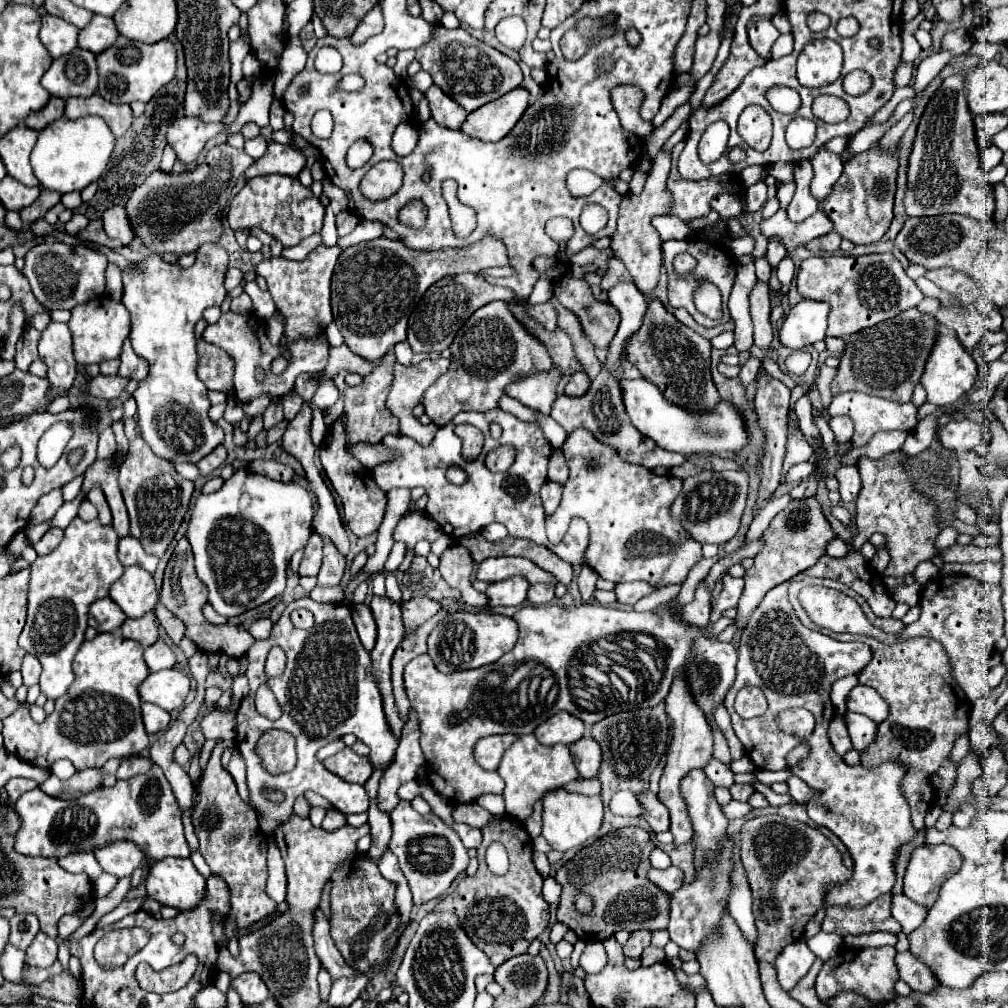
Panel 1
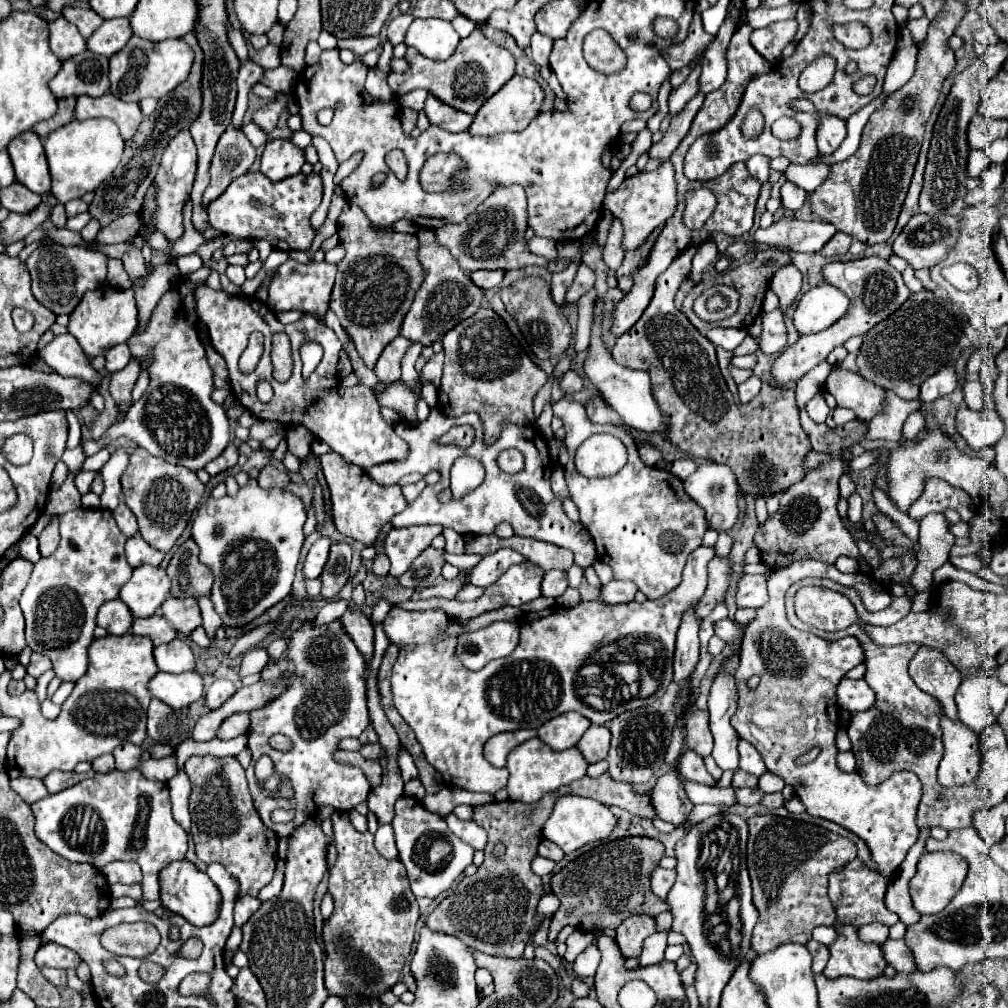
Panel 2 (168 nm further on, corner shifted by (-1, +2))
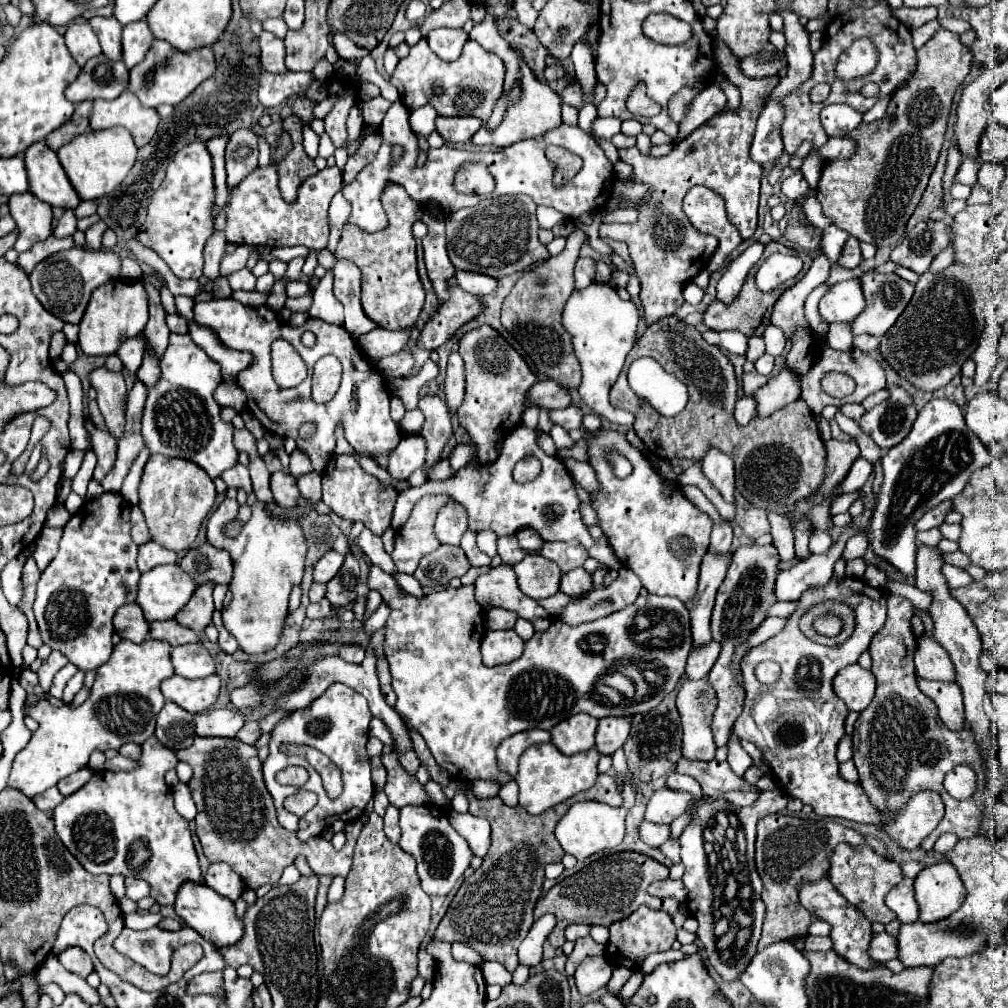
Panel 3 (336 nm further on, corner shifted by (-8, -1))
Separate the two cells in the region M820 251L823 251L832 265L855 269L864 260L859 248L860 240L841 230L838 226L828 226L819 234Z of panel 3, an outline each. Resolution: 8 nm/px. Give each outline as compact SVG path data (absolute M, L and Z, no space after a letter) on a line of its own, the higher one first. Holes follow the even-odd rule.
M828 226L819 234L820 251L823 251L832 265L838 265L845 241L849 238L847 231L838 226Z
M849 235L849 238L845 241L842 253L838 260L838 265L843 266L846 269L855 269L864 260L861 255L861 249L859 248L860 240Z

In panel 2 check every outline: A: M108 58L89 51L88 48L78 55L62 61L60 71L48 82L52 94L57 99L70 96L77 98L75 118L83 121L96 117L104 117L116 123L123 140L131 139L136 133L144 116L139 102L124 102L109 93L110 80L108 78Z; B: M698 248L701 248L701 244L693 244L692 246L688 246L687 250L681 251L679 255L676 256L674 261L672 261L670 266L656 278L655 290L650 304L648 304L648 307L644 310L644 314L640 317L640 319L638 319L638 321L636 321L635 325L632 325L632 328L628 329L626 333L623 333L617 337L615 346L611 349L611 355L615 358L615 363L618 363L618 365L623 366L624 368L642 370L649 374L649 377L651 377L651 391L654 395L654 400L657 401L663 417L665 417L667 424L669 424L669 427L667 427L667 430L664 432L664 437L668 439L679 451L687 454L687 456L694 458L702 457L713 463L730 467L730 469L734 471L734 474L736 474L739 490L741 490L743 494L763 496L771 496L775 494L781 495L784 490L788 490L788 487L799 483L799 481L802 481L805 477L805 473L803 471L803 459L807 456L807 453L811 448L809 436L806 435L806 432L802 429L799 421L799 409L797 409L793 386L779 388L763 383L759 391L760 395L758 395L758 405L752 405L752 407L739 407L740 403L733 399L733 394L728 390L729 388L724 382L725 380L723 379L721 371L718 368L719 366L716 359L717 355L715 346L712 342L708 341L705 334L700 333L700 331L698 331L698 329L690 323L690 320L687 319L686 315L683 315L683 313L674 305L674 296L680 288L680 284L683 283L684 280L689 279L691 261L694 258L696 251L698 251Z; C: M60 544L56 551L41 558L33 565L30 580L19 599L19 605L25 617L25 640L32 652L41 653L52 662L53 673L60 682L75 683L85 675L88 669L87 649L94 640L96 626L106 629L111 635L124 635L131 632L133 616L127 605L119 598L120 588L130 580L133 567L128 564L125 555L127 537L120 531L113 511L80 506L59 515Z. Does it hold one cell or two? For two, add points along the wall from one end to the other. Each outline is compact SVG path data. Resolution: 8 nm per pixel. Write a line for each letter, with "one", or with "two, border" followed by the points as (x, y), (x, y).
A: two, border (108, 92), (99, 96), (82, 94), (76, 97)
B: one
C: two, border (118, 598), (105, 601), (98, 608), (95, 619), (97, 625)

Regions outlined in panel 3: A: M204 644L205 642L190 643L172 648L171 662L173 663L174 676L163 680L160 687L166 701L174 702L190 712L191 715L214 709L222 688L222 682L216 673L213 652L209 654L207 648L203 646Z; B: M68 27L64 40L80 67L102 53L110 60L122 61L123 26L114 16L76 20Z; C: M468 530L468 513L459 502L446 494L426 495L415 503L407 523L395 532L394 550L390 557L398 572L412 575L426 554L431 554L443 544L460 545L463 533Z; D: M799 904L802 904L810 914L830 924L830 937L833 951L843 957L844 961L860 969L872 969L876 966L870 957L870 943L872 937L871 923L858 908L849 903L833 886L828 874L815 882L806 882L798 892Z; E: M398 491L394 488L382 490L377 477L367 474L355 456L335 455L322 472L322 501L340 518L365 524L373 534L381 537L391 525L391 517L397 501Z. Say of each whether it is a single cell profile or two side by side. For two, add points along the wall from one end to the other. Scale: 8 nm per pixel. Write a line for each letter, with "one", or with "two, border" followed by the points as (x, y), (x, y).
A: two, border (215, 673), (213, 672), (195, 679), (187, 678), (177, 673), (174, 674)
B: two, border (88, 21), (87, 23), (93, 30), (102, 52)
C: two, border (449, 498), (437, 511), (433, 525), (434, 536), (441, 544)
D: one
E: one

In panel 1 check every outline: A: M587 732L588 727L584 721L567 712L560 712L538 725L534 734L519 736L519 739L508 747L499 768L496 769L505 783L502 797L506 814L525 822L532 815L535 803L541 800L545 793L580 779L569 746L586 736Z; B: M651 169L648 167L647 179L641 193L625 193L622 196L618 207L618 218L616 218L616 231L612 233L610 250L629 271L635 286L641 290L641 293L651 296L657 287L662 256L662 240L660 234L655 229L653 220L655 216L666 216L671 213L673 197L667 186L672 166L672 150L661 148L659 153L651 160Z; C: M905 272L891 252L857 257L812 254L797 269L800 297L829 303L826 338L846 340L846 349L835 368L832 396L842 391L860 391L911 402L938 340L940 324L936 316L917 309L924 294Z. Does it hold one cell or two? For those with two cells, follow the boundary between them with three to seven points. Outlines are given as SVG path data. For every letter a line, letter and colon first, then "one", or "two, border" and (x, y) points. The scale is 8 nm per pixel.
A: two, border (534, 734), (533, 736), (543, 744), (561, 743), (568, 746)
B: one
C: two, border (916, 307), (907, 308), (891, 318), (886, 318), (874, 325), (862, 328), (845, 339)

